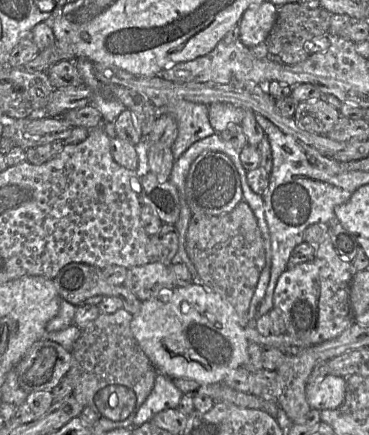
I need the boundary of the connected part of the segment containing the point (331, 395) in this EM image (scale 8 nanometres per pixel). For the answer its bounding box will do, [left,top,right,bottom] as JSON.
[306,374,346,410]

